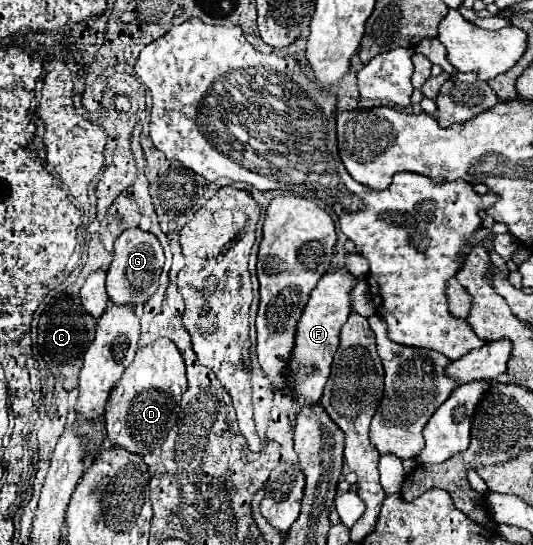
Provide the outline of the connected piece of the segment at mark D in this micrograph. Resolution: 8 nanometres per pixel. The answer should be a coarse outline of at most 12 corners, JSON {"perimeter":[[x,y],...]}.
{"perimeter":[[171,340],[137,350],[109,396],[111,446],[145,456],[181,414]]}

